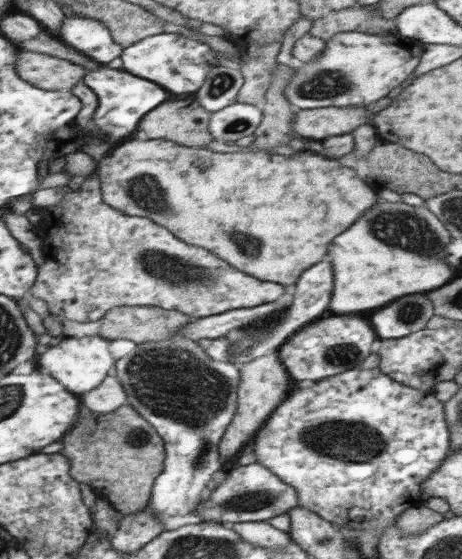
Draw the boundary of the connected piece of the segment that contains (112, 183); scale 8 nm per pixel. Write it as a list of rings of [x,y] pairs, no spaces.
[[[146,139],[142,142],[138,140],[130,140],[120,144],[118,148],[114,148],[110,152],[110,156],[102,158],[98,162],[98,168],[95,173],[98,175],[98,186],[100,187],[100,197],[102,201],[112,209],[129,216],[146,217],[152,219],[155,223],[165,227],[175,236],[190,245],[204,247],[210,253],[214,253],[222,261],[228,265],[236,267],[238,270],[246,270],[246,274],[254,274],[254,278],[262,278],[264,282],[282,282],[282,284],[296,283],[296,278],[300,276],[300,272],[304,272],[306,268],[310,268],[312,264],[320,262],[322,256],[328,250],[328,244],[334,236],[338,236],[340,232],[344,232],[354,220],[358,220],[362,216],[362,212],[370,210],[370,206],[374,206],[377,202],[377,193],[366,185],[350,167],[342,167],[335,159],[322,157],[318,153],[297,147],[294,149],[294,156],[280,156],[280,154],[240,154],[240,152],[220,153],[214,152],[202,147],[176,146],[174,142],[166,142],[162,139]]]

